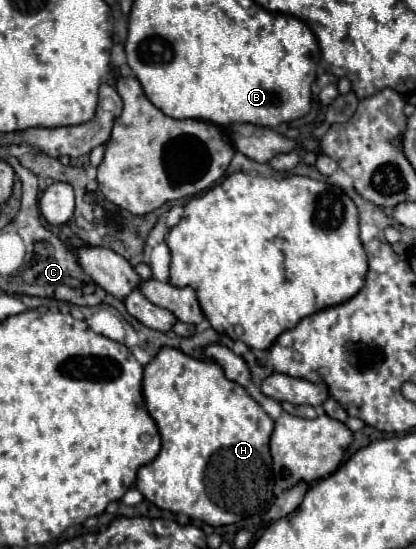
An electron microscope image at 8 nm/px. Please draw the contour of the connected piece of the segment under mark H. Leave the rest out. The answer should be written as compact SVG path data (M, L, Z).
M162 347L154 361L144 367L142 391L146 409L150 417L156 419L162 437L158 457L150 465L140 467L136 479L136 489L150 503L172 513L186 513L188 517L200 519L212 527L238 523L272 505L274 485L270 483L272 457L268 443L274 421L240 385L224 377L224 371L216 361L200 361L180 349Z

